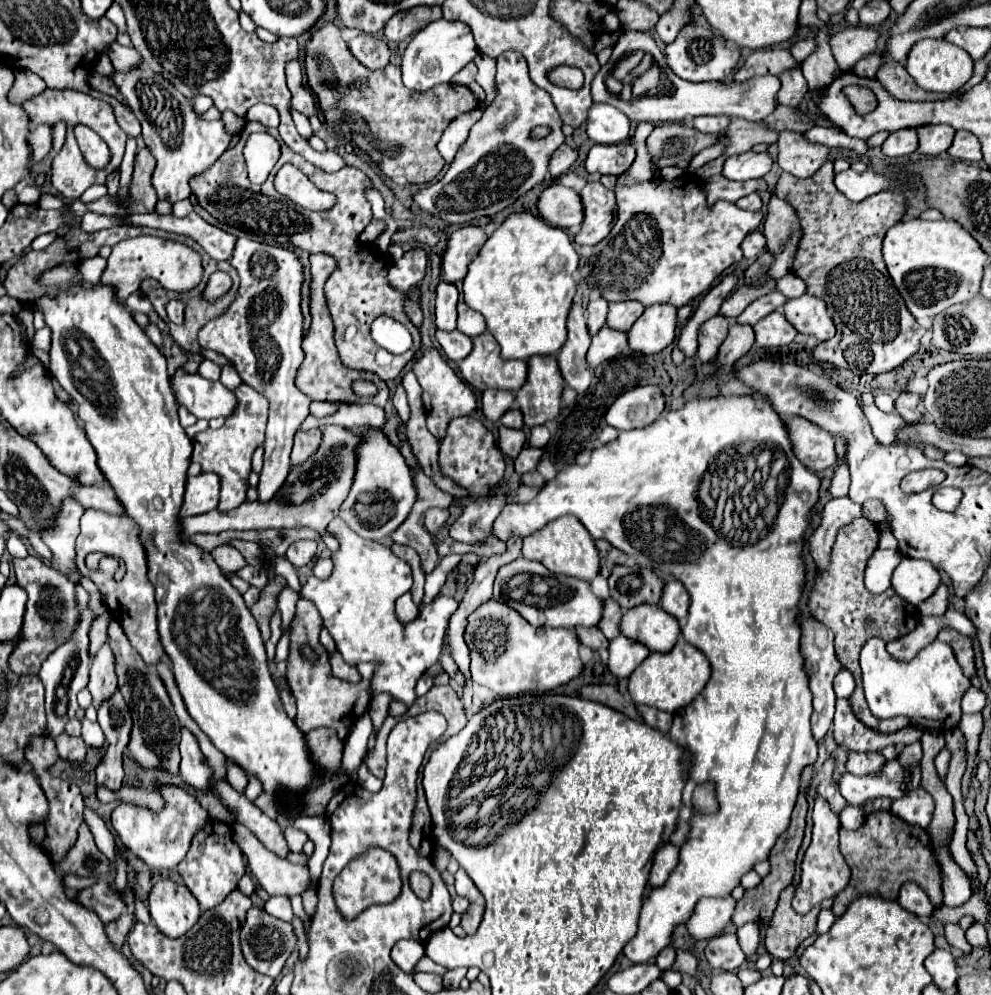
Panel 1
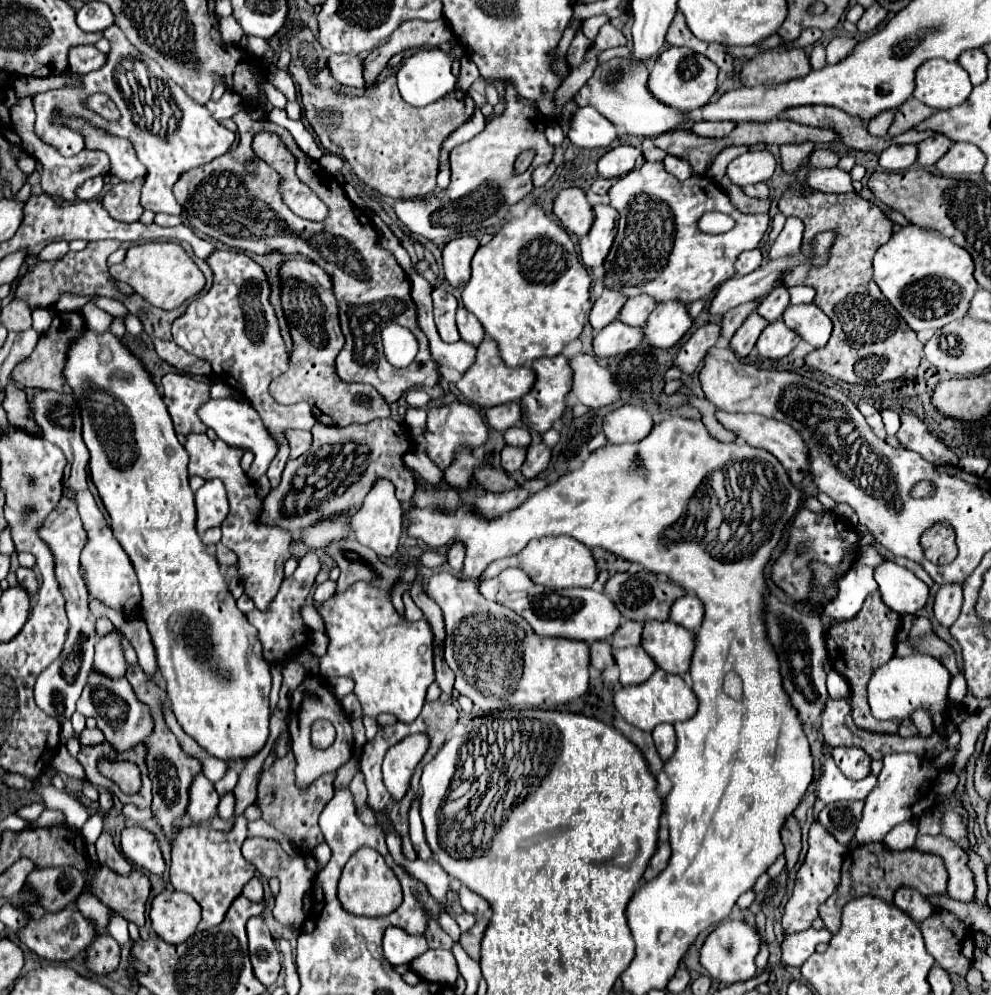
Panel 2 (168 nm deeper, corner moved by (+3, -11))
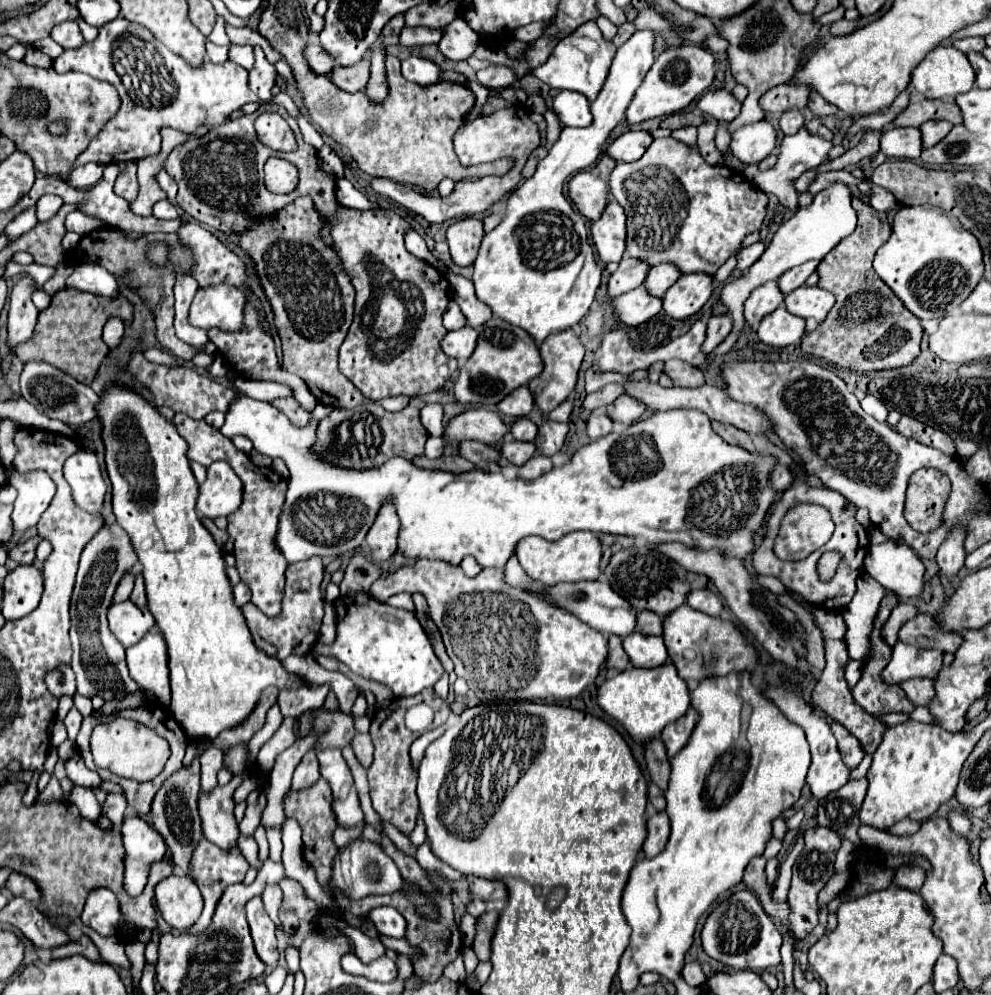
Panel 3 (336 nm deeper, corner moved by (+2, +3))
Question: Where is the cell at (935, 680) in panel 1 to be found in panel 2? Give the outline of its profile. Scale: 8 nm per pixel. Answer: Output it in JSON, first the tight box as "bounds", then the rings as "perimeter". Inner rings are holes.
{"bounds":[869,655,949,725],"perimeter":[[[909,655],[893,657],[889,663],[875,669],[869,681],[869,707],[877,719],[909,719],[915,709],[927,709],[933,715],[933,723],[941,725],[945,721],[945,703],[949,689],[949,671],[939,659],[931,655]]]}

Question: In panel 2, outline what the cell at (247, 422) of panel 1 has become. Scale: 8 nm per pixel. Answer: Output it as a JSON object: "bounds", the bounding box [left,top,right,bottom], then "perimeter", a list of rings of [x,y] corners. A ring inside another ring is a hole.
{"bounds":[185,433,291,611],"perimeter":[[[205,433],[187,435],[185,449],[191,457],[189,475],[199,475],[203,479],[219,477],[225,483],[231,509],[229,509],[227,519],[221,525],[221,531],[223,531],[221,543],[237,555],[239,579],[245,587],[245,593],[253,599],[253,603],[259,611],[267,611],[269,603],[275,599],[279,585],[283,581],[283,565],[291,555],[291,551],[289,551],[291,533],[281,531],[281,527],[267,527],[265,523],[259,521],[263,499],[257,495],[255,481],[249,479],[249,475],[239,465],[243,449],[229,447],[227,443],[223,443],[219,439],[211,441]]]}

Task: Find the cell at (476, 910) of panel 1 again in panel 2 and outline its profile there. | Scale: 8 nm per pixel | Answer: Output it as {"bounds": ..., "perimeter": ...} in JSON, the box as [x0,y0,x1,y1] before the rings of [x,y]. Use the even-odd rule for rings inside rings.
{"bounds":[461,917,489,961],"perimeter":[[[479,917],[479,919],[477,919],[477,923],[473,925],[473,929],[469,929],[469,931],[461,933],[461,945],[463,945],[463,949],[467,951],[467,955],[469,955],[471,959],[475,959],[475,961],[479,961],[481,939],[483,939],[483,935],[485,935],[487,925],[489,925],[489,919]]]}

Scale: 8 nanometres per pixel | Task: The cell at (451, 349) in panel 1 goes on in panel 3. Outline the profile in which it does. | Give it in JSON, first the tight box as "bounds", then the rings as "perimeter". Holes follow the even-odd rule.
{"bounds":[440,325,478,361],"perimeter":[[[466,325],[462,329],[448,331],[440,345],[446,355],[456,357],[458,361],[466,361],[472,355],[472,351],[476,349],[476,339],[478,339],[478,331],[472,329],[470,325]]]}

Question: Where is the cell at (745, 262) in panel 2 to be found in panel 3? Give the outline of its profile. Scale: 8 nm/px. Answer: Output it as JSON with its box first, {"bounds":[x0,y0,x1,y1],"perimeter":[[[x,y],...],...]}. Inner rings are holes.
{"bounds":[736,241,766,271],"perimeter":[[[756,241],[754,245],[742,249],[742,251],[736,255],[736,259],[738,259],[738,269],[740,269],[740,271],[746,271],[750,265],[754,265],[754,263],[760,259],[760,255],[764,253],[764,249],[766,249],[766,247],[764,247],[762,241]]]}

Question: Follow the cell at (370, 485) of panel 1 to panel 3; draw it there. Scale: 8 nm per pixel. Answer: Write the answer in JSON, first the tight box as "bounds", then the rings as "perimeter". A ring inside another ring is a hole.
{"bounds":[366,501,398,563],"perimeter":[[[384,501],[368,535],[366,545],[370,549],[370,557],[374,563],[386,561],[396,551],[396,537],[398,537],[398,515],[390,501]]]}

